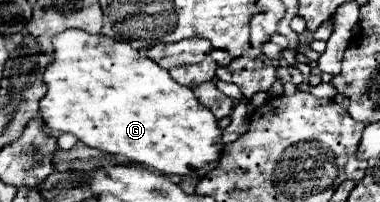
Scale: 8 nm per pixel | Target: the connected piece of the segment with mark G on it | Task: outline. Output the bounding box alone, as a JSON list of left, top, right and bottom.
[39,30,223,176]

